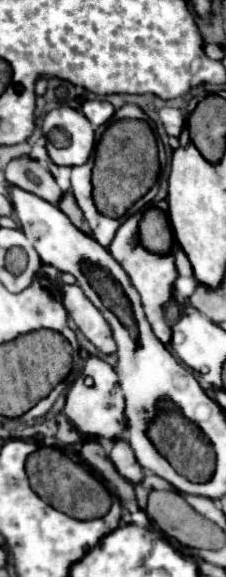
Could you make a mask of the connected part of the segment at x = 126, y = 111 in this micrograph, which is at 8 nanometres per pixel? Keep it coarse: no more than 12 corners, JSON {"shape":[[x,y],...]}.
{"shape":[[123,105],[111,122],[121,119],[147,119],[137,105]]}

